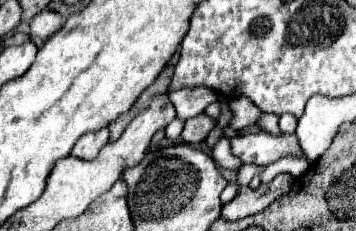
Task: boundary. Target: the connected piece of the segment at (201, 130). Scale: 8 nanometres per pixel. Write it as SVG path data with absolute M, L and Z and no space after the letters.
M206 113L196 115L192 119L188 119L184 123L184 131L182 131L182 141L188 145L198 145L206 139L208 131L214 127L214 119L210 119Z

